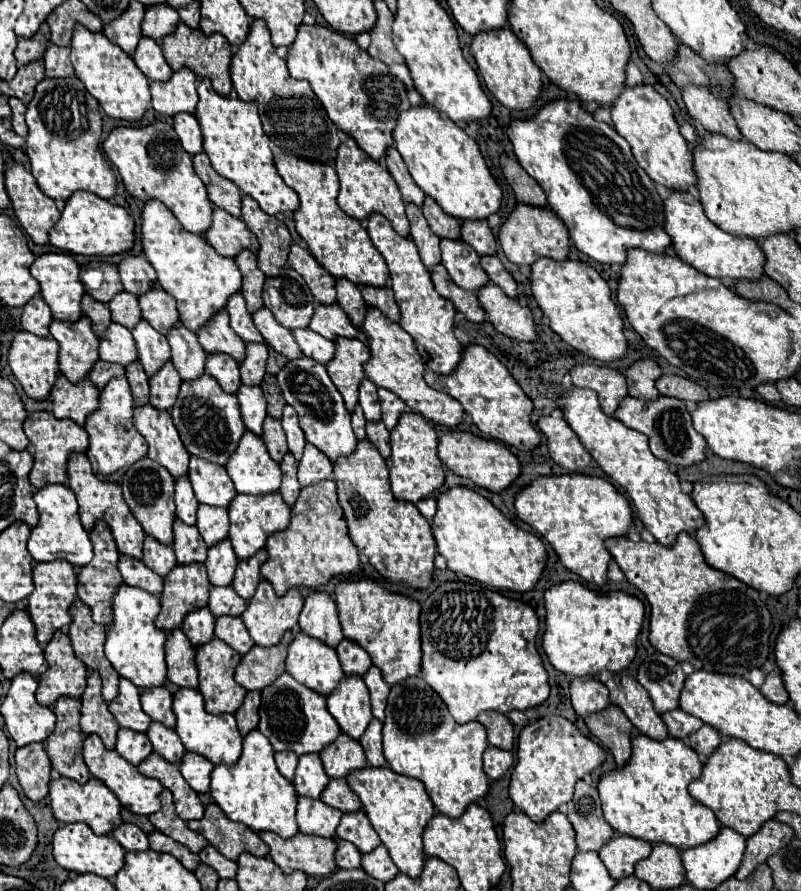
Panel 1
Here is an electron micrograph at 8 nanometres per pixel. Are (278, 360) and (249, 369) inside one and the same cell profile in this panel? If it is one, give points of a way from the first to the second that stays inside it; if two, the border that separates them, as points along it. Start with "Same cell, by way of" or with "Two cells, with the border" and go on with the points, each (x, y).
Two cells, with the border (267, 346), (267, 372)

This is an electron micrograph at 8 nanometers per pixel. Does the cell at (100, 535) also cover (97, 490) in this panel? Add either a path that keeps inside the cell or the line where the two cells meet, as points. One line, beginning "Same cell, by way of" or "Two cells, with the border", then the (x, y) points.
Two cells, with the border (89, 532), (94, 528), (95, 522), (97, 520), (104, 520), (110, 526), (114, 541), (116, 542), (118, 551), (121, 554)

